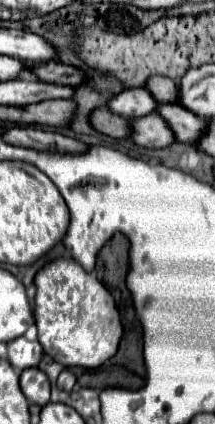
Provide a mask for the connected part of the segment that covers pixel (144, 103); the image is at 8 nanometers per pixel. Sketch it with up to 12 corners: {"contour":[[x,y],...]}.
{"contour":[[125,89],[109,109],[139,119],[157,109],[147,89]]}

